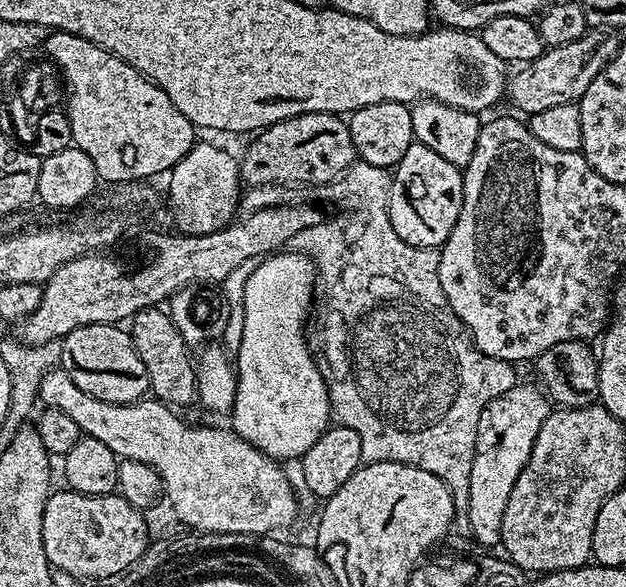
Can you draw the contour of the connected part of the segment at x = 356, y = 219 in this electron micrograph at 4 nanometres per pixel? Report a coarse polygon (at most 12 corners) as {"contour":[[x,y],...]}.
{"contour":[[387,168],[325,188],[316,272],[333,422],[366,463],[468,505],[480,353],[439,252],[392,229]]}

